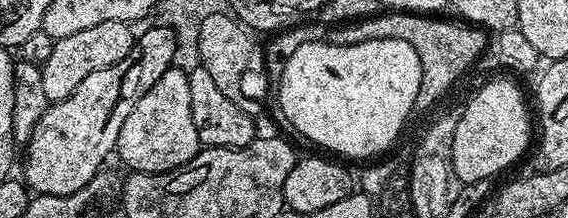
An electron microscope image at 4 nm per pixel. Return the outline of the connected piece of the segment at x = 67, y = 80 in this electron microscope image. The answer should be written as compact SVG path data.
M107 20L107 24L95 24L95 28L83 28L83 32L75 32L75 36L63 36L52 43L45 63L40 63L44 95L50 104L67 100L91 72L99 72L103 68L117 66L127 52L131 52L135 41L134 31L130 23Z

